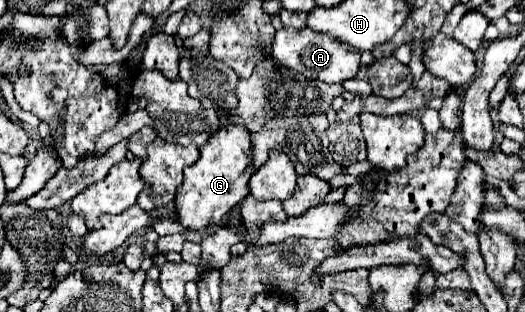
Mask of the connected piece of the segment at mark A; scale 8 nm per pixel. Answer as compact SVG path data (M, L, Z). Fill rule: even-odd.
M281 28L275 34L275 42L273 42L273 50L271 50L271 58L273 62L295 70L307 78L315 78L327 84L333 82L345 82L349 78L353 78L359 70L359 52L353 52L351 48L345 48L345 44L341 44L339 40L333 40L333 36L317 36L317 32L303 28Z

